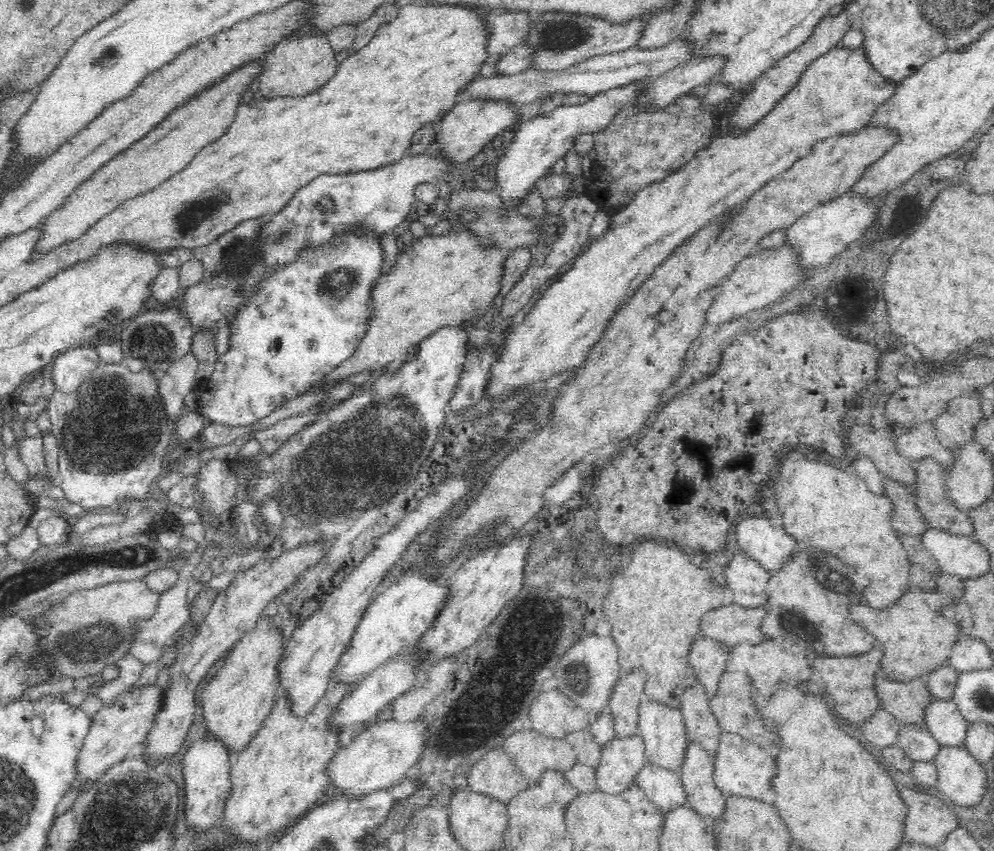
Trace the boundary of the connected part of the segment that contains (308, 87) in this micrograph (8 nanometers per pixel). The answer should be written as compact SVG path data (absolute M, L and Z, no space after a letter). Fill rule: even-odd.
M320 31L295 34L280 42L263 56L259 92L264 96L306 96L326 84L337 68L335 50Z

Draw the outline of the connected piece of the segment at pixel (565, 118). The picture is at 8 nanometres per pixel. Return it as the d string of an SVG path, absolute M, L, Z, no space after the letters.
M639 87L612 88L606 90L604 94L590 97L584 104L574 107L566 104L556 108L550 107L540 116L533 117L529 121L524 120L518 132L514 134L510 146L496 164L495 191L501 198L503 216L508 216L506 212L517 212L536 182L548 175L556 161L574 147L578 136L599 133L626 104L636 102L641 96L641 92L636 88Z

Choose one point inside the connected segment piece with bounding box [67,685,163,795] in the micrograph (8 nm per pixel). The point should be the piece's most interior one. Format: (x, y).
(115, 729)

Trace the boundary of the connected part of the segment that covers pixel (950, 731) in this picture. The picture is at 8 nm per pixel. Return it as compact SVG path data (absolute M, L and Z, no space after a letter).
M934 696L930 699L929 703L925 706L923 719L925 720L924 726L928 728L931 735L937 740L940 746L962 745L967 728L970 725L970 723L960 714L958 707L950 697L940 699Z

